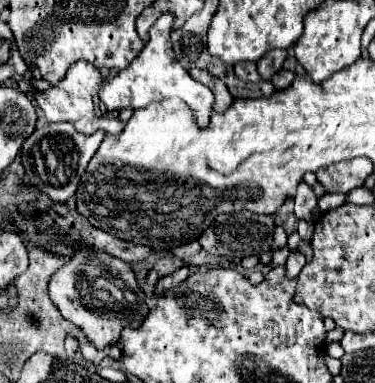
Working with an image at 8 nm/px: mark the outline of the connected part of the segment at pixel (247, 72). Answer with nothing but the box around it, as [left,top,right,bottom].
[235,63,261,81]

